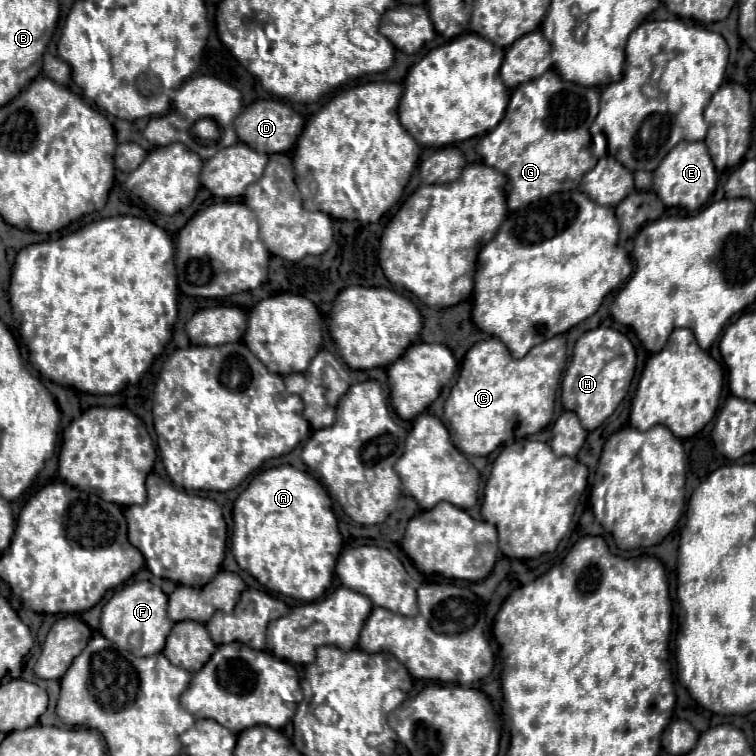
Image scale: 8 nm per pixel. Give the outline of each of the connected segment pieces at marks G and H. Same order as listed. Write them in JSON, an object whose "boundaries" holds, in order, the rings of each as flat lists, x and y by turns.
{"boundaries":[[[546,71,542,77,512,91,504,119,476,145,484,163,508,177,512,185,508,195,510,211,518,211,558,191,576,189,582,177,606,155,605,135,590,132,594,115,598,115,598,99,600,91,596,87,566,83,554,71]],[[610,327,586,331,574,345,572,361,562,379,562,405,580,417,584,429,594,431,602,425,624,399,634,377,636,351,626,335]]]}

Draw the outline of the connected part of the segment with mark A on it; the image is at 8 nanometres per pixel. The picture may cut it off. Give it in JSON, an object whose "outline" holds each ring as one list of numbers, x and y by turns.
{"outline":[[280,465,260,475,234,503,234,529,232,529,232,553,240,569,248,571,272,593,282,593,300,601,316,601,332,583,334,563,342,549,342,535,338,531,336,517,332,513,332,501,324,485,310,473,292,465]]}

